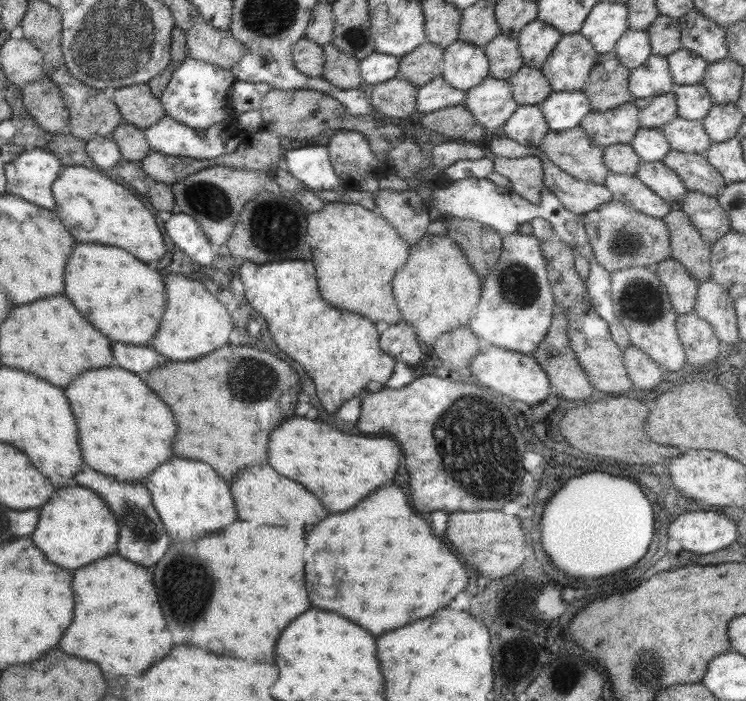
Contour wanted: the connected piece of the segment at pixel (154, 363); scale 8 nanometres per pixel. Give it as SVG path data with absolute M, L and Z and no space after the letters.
M110 342L111 355L117 367L127 372L145 374L166 362L166 358L155 352L149 345L132 345L122 342Z

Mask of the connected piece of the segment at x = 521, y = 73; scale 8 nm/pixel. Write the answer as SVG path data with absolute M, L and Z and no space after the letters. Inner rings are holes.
M525 65L505 81L509 84L513 100L518 106L538 106L552 91L540 69Z

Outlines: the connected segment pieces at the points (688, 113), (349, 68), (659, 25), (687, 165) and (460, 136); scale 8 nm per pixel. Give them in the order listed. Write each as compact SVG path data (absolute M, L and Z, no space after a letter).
M700 82L692 85L674 84L670 92L675 95L676 115L685 120L701 122L714 105Z
M331 43L322 48L324 57L321 77L337 88L362 88L363 82L359 72L359 61L340 52Z
M658 15L645 31L648 36L651 55L666 57L681 48L677 19Z
M670 149L660 160L681 179L688 191L716 197L727 184L708 162L705 155L677 152Z
M464 105L443 108L423 114L421 118L433 132L447 136L449 140L485 144L491 133L475 122L475 118Z

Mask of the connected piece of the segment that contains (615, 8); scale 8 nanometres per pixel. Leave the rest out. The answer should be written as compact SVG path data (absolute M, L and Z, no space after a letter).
M597 1L578 33L589 41L596 54L612 52L617 39L628 29L626 16L624 3Z

